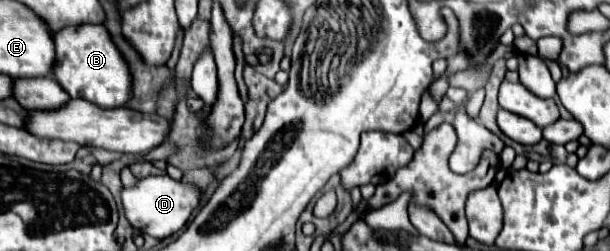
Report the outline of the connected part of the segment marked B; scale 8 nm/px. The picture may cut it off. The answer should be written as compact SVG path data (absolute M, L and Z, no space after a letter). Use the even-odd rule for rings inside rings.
M82 24L82 28L62 28L54 34L56 66L54 78L70 92L70 98L84 98L102 108L124 106L134 96L134 80L128 62L102 24Z

